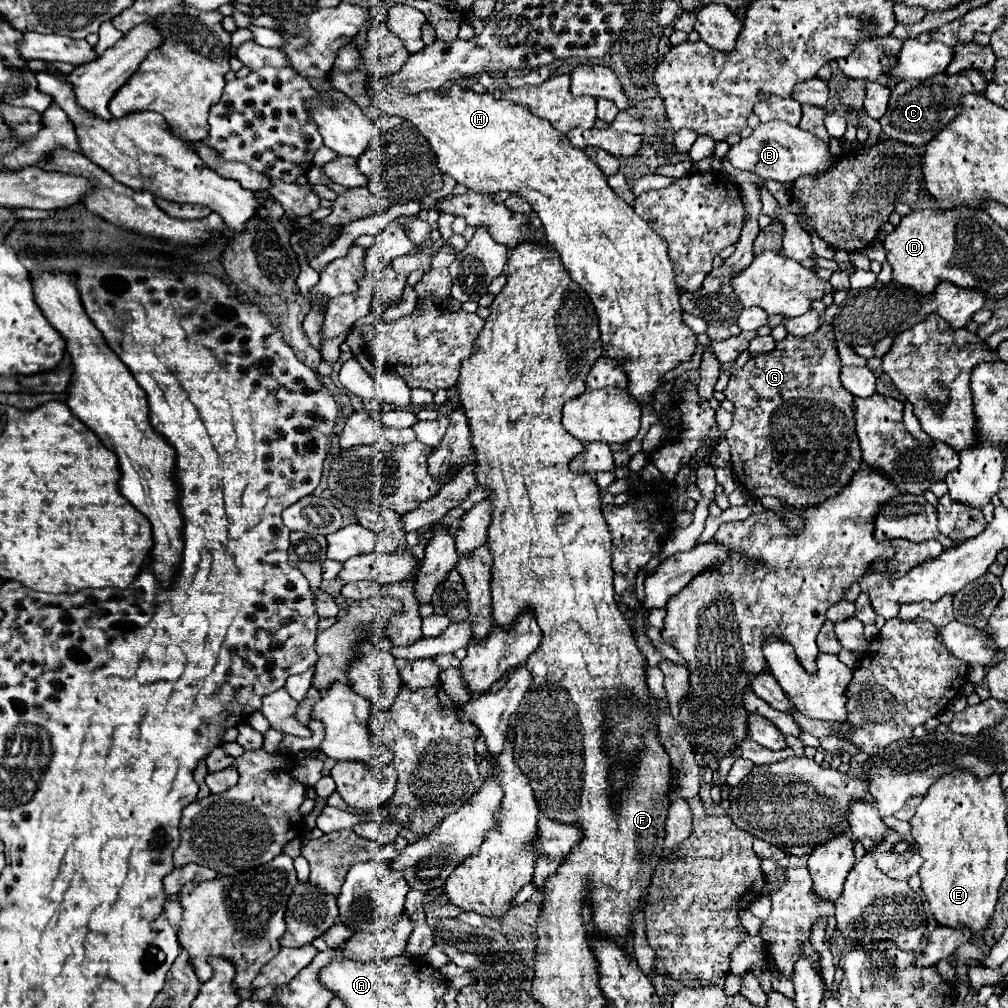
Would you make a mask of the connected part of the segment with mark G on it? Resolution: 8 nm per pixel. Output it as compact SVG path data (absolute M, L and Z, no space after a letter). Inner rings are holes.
M823 324L806 337L788 334L776 342L774 350L751 356L743 368L731 374L723 394L733 402L735 412L725 440L731 446L733 472L753 498L775 496L787 506L795 508L821 504L823 500L839 494L859 470L861 448L855 434L853 396L843 388L839 370L841 360L833 338L833 328L831 324Z

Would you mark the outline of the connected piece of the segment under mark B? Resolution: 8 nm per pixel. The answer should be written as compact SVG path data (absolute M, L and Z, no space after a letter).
M765 122L759 124L749 138L743 138L739 144L733 144L725 156L735 168L749 170L757 174L761 180L779 180L779 182L795 182L799 176L811 176L827 170L831 166L829 146L811 136L809 132L791 126L787 122Z

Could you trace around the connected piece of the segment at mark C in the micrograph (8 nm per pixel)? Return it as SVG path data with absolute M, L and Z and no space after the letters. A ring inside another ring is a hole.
M939 74L933 78L927 78L923 82L899 82L891 88L891 100L885 116L879 120L883 134L887 138L899 140L907 146L921 148L925 146L941 128L945 128L947 122L959 112L959 96L963 92L973 92L973 86L967 76L949 76Z

